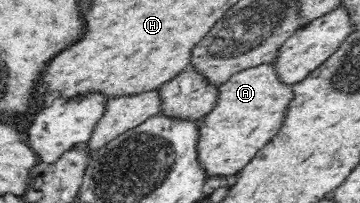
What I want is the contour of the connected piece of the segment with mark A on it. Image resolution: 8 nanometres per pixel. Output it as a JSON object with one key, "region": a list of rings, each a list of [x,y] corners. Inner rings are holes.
{"region":[[[273,64],[241,70],[218,85],[216,105],[198,121],[197,158],[206,176],[236,177],[255,152],[279,132],[292,98],[292,85],[280,81]]]}

